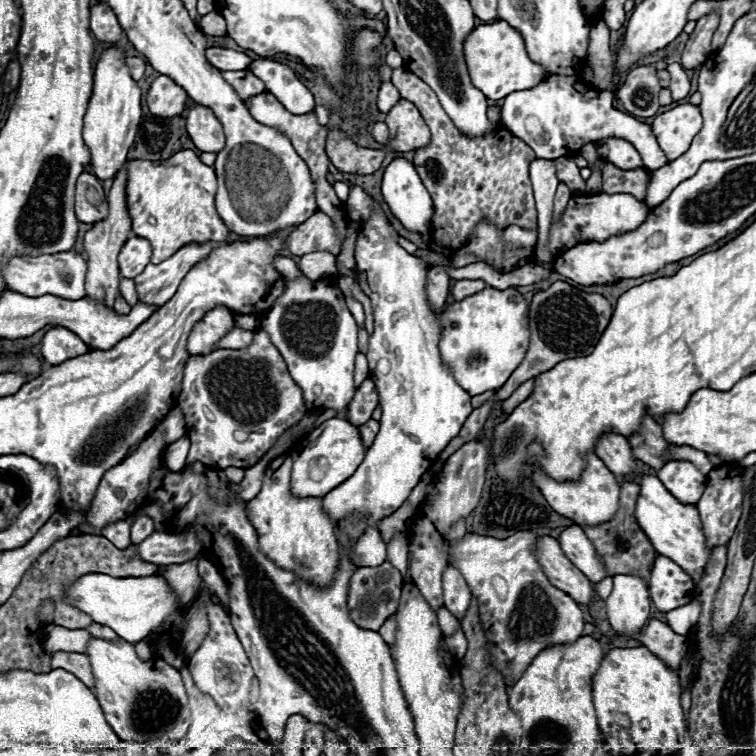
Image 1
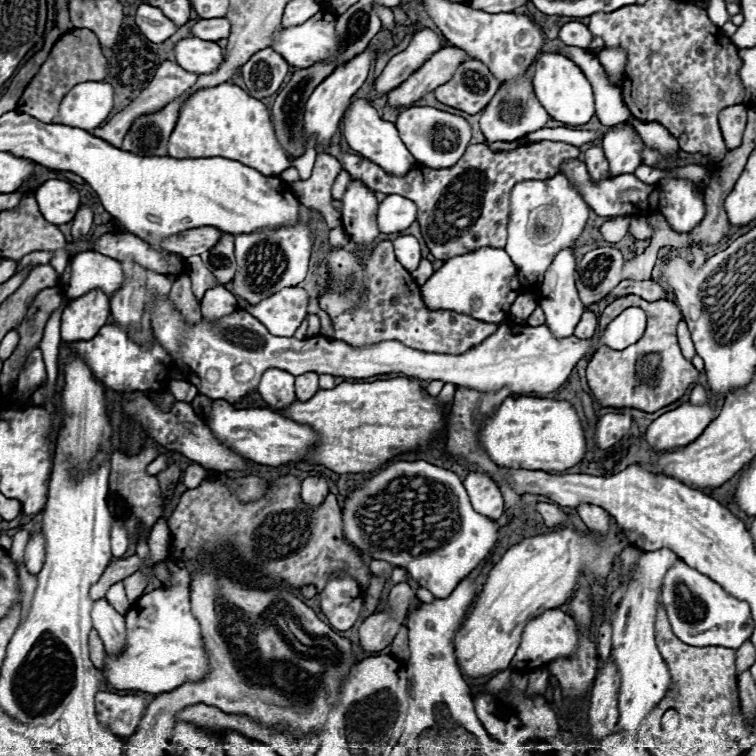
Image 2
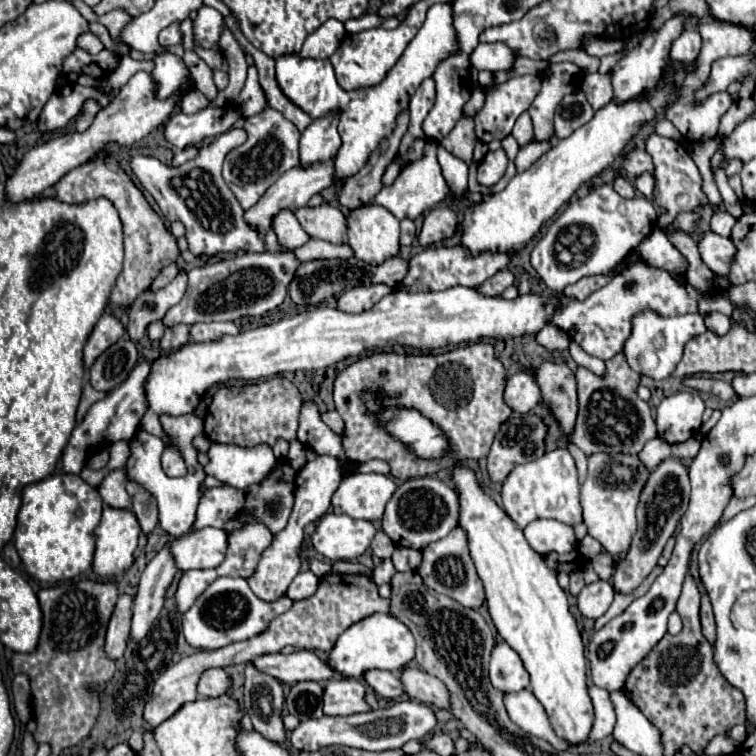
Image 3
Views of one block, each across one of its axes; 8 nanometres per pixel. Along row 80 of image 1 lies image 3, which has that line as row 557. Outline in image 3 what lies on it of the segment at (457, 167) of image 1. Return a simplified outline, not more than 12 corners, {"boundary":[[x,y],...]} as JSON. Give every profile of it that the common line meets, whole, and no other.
{"boundary":[[396,548],[392,562],[396,570],[416,570],[422,550]]}

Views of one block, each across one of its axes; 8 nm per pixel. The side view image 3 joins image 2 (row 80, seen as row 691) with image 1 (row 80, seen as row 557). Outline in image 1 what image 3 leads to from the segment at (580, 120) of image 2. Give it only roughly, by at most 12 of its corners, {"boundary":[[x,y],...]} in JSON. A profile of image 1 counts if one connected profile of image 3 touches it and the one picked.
{"boundary":[[504,20],[464,40],[472,84],[490,100],[534,88],[544,68]]}

